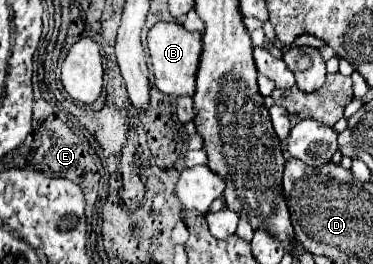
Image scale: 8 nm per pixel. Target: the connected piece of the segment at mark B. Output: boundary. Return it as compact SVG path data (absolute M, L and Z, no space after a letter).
M155 23L147 35L151 65L155 73L155 85L165 95L189 95L195 93L195 75L199 67L199 57L203 49L201 33L187 31L179 23Z

